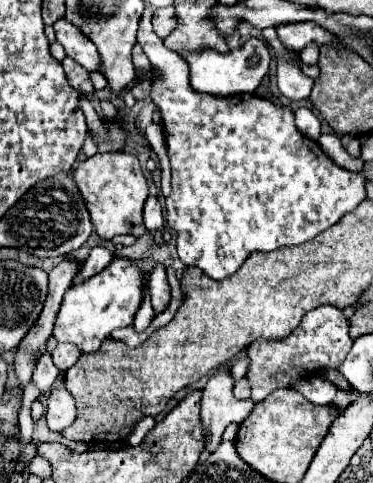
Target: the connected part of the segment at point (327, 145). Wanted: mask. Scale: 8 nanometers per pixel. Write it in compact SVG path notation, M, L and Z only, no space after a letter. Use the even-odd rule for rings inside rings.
M329 132L329 134L321 134L319 136L319 144L323 148L323 152L327 152L327 156L341 168L347 168L347 170L357 170L357 160L353 160L341 146L341 140L337 134Z

